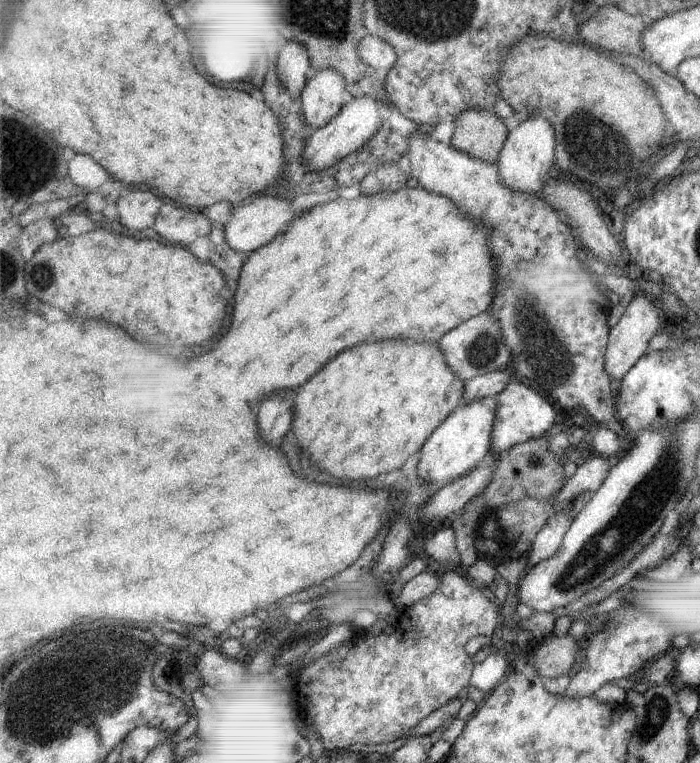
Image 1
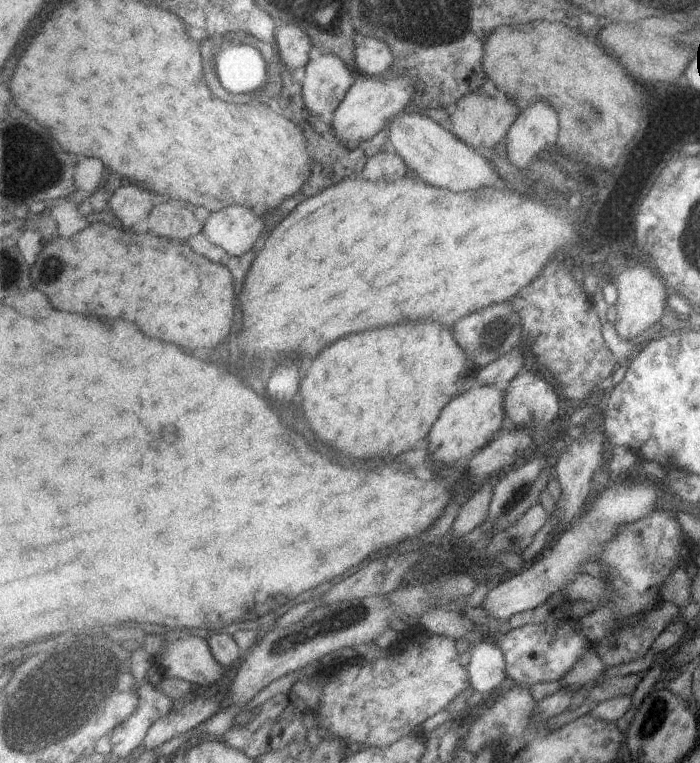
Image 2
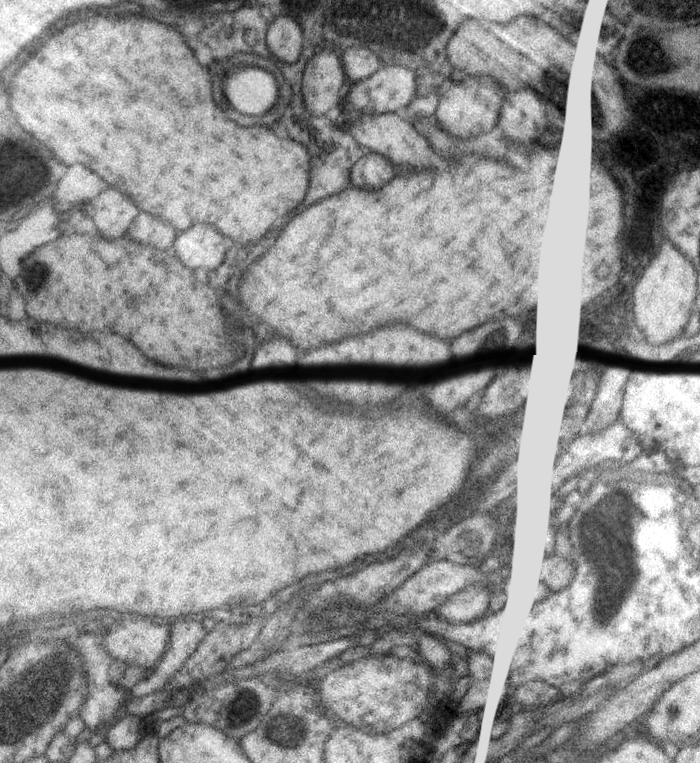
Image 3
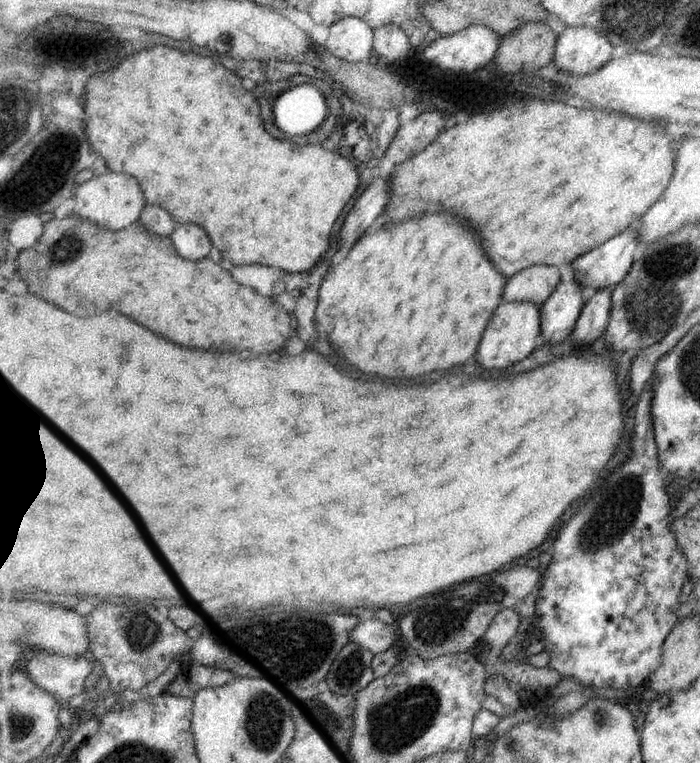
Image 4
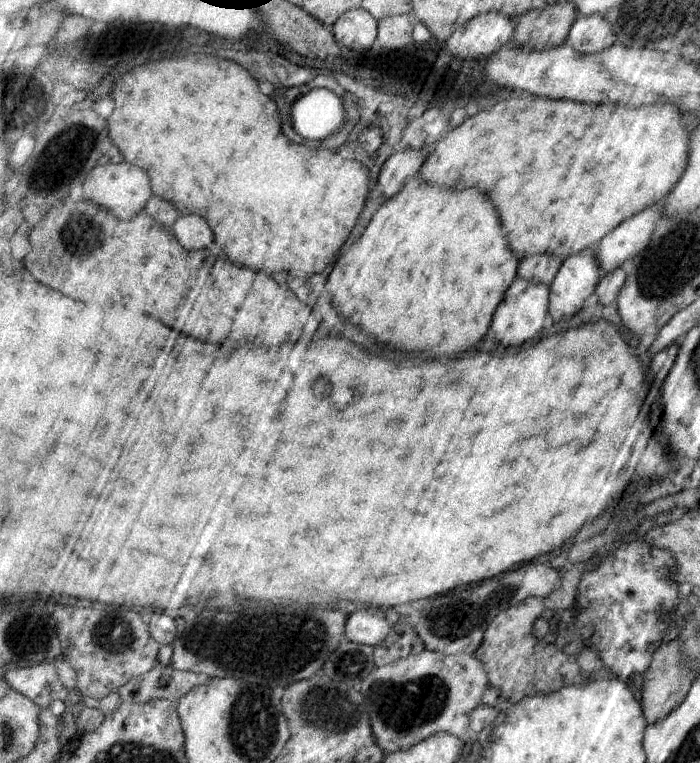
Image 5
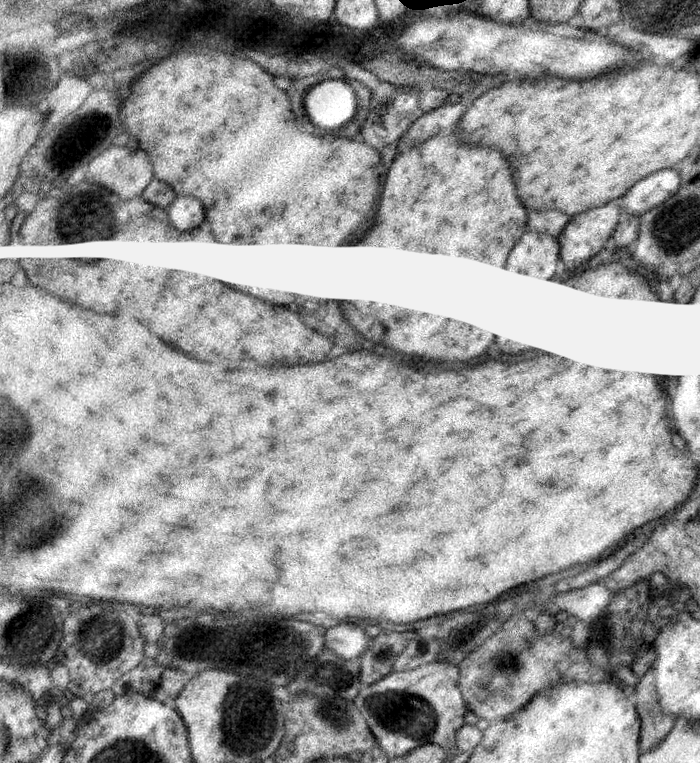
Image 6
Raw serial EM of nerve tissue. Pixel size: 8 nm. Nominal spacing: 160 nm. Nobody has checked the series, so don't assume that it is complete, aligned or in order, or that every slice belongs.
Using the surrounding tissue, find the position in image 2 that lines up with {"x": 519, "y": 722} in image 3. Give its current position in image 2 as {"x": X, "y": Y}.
{"x": 511, "y": 726}

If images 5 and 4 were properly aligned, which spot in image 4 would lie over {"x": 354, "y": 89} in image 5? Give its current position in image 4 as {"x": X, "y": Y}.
{"x": 350, "y": 93}

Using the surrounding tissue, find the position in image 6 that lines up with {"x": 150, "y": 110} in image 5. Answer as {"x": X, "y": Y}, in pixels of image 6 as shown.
{"x": 152, "y": 95}

